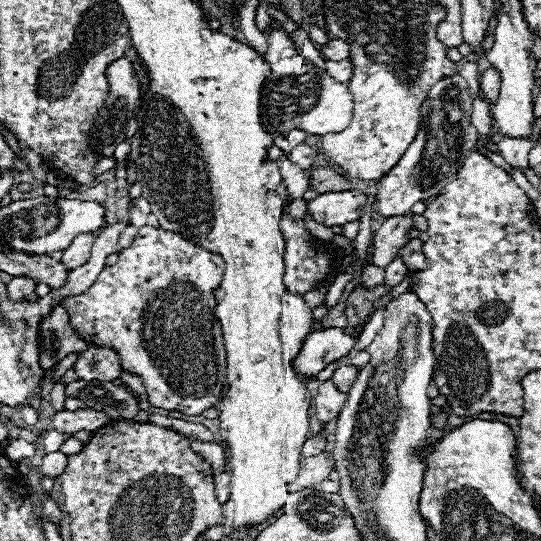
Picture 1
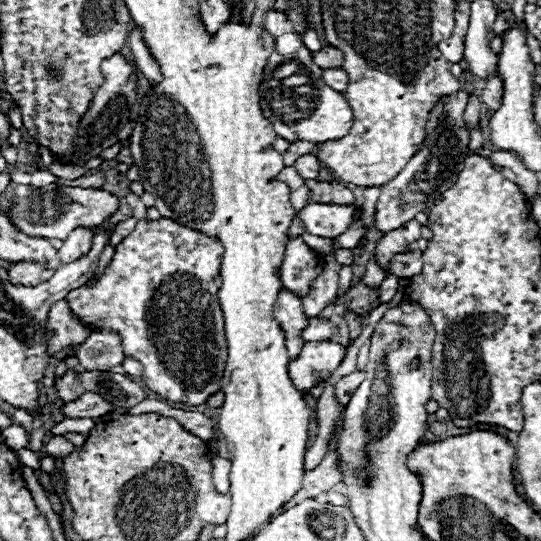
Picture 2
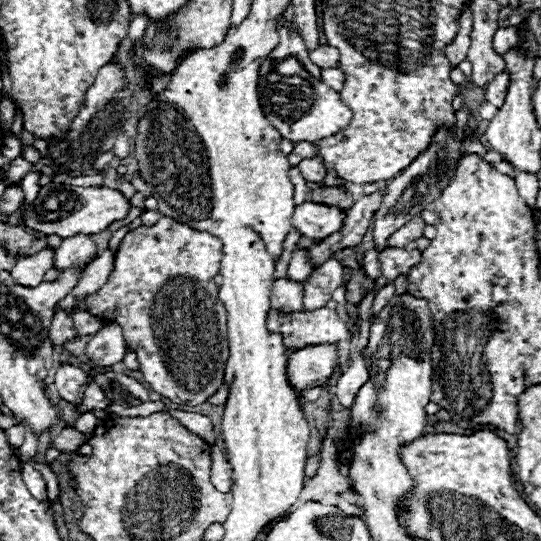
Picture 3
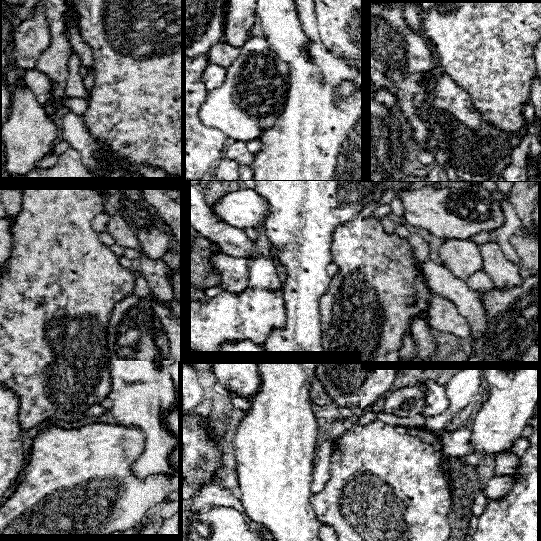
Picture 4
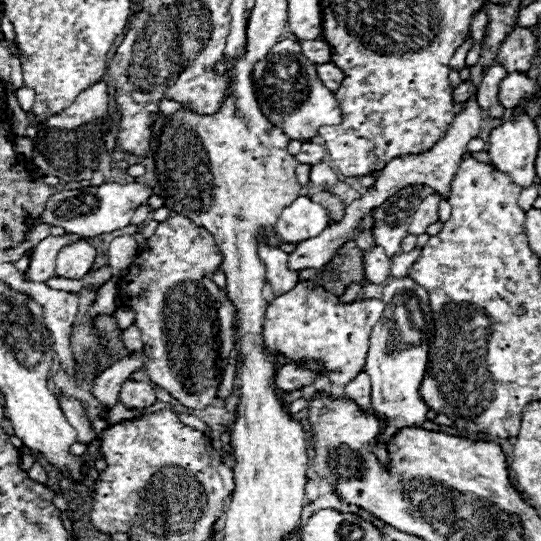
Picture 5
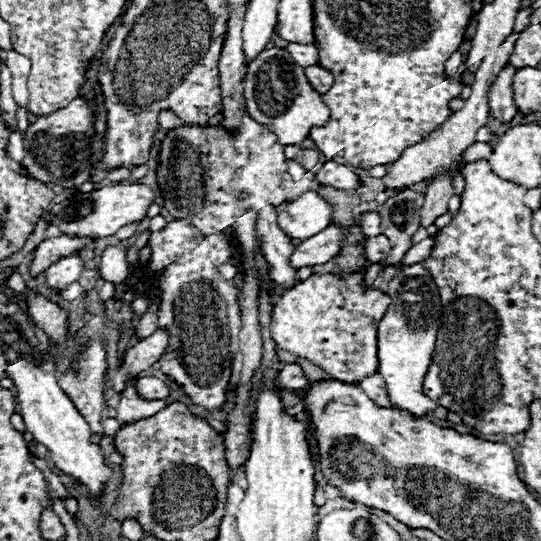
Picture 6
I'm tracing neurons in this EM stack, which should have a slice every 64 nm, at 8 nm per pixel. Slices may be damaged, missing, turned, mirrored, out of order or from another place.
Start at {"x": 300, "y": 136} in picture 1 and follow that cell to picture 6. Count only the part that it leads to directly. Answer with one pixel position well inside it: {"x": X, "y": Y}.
{"x": 308, "y": 158}

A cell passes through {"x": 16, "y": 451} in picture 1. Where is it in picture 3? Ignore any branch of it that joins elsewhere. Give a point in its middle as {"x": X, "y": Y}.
{"x": 15, "y": 435}

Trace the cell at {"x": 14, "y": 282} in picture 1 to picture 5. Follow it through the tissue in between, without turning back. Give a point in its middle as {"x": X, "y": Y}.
{"x": 43, "y": 263}

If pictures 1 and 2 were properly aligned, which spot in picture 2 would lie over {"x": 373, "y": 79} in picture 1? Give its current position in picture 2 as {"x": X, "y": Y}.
{"x": 373, "y": 89}

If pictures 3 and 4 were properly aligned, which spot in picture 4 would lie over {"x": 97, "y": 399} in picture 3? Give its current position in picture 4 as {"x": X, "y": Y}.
{"x": 438, "y": 408}

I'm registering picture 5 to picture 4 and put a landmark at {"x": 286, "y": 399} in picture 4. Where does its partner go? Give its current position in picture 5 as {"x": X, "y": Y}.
{"x": 256, "y": 397}

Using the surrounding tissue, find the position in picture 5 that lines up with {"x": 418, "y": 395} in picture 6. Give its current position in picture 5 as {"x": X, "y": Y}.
{"x": 410, "y": 400}

